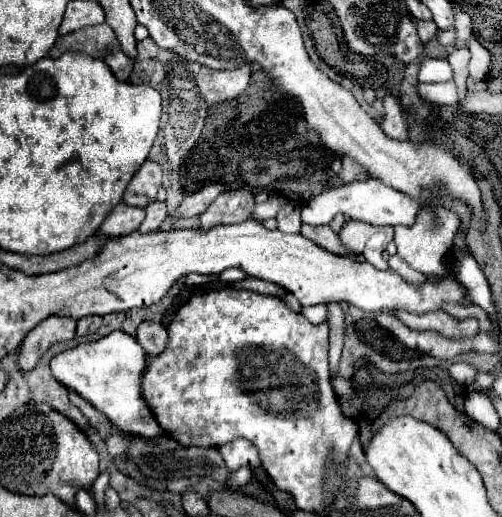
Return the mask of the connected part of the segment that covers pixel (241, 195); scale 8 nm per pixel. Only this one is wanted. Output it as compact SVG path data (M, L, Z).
M227 190L201 214L201 228L209 230L217 224L237 224L251 216L255 196L249 190Z

